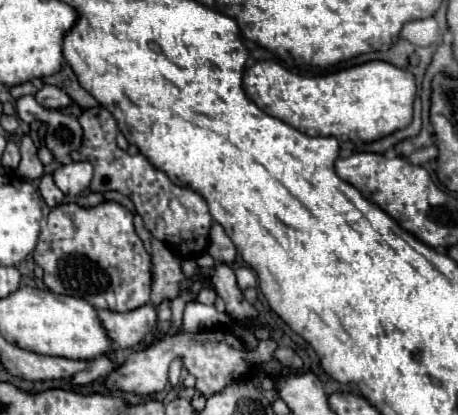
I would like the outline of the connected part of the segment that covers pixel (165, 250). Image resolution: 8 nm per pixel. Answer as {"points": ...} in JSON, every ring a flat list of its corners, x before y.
{"points":[[140,218,136,220,136,232,142,238,148,254,152,256,152,306,160,306,162,300,174,300,184,282,184,272,178,258,170,252,170,248,156,240,148,230,142,228]]}

